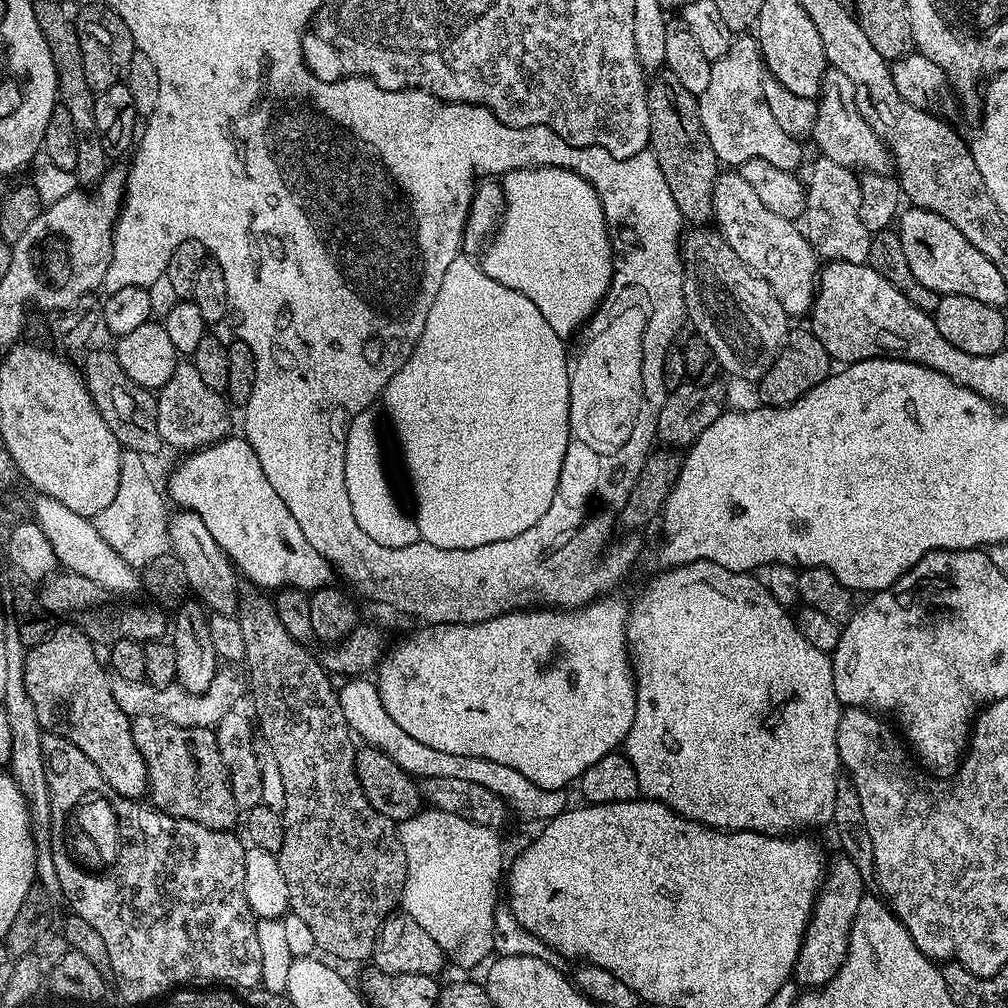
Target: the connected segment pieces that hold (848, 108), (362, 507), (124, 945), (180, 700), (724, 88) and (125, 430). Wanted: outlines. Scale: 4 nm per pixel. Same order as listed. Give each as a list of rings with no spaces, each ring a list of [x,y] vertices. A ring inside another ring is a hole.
[[[829,67],[822,78],[818,114],[811,139],[816,140],[817,146],[820,147],[819,155],[830,162],[838,162],[838,166],[863,170],[868,174],[884,174],[894,164],[891,152],[880,136],[874,134],[874,130],[870,130],[866,118],[860,113],[854,82],[850,82],[850,78],[846,78],[846,74],[842,74],[842,70],[837,68]]]
[[[375,411],[359,412],[348,424],[346,444],[346,482],[354,500],[354,512],[360,526],[378,542],[402,546],[420,538],[415,519],[400,508],[382,468],[382,448]]]
[[[125,796],[120,799],[116,840],[96,842],[96,872],[82,866],[74,854],[63,850],[55,853],[57,870],[62,874],[60,892],[68,899],[72,907],[69,909],[86,918],[102,934],[121,998],[128,1004],[144,1004],[170,991],[175,984],[192,986],[195,980],[201,980],[204,986],[223,982],[240,990],[257,987],[263,978],[262,949],[256,933],[257,921],[244,893],[245,841],[240,841],[235,831],[210,830],[198,822],[168,816],[145,804]]]
[[[232,666],[217,667],[214,680],[210,686],[206,686],[204,692],[191,692],[182,685],[167,684],[159,688],[149,684],[147,680],[130,682],[126,678],[118,678],[113,675],[112,693],[114,702],[122,706],[122,710],[129,716],[157,716],[163,720],[174,722],[174,726],[190,726],[191,728],[210,728],[215,729],[226,714],[230,714],[237,707],[240,699],[246,696],[246,680],[243,675],[236,673],[237,669]]]
[[[737,35],[730,50],[726,50],[722,58],[712,61],[710,82],[698,97],[702,126],[717,154],[723,153],[724,148],[728,151],[722,156],[725,165],[739,166],[750,158],[762,158],[774,166],[782,166],[782,170],[796,172],[804,156],[800,149],[803,147],[801,141],[786,134],[786,130],[778,126],[774,114],[770,114],[770,106],[766,106],[766,94],[762,94],[765,75],[766,65],[755,35]]]
[[[96,348],[93,352],[85,351],[82,375],[84,385],[88,387],[90,398],[94,406],[98,406],[98,414],[110,426],[114,438],[118,438],[121,449],[129,452],[149,454],[162,448],[162,441],[158,434],[158,414],[156,413],[156,396],[151,391],[126,374],[122,366],[118,366],[115,351]]]

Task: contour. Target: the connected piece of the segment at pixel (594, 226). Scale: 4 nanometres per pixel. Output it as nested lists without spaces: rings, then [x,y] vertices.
[[[513,168],[505,176],[508,177],[502,180],[503,215],[499,219],[499,225],[494,235],[487,241],[486,247],[483,249],[484,257],[479,257],[480,269],[486,274],[490,274],[490,278],[502,282],[502,286],[506,286],[510,290],[518,290],[518,294],[526,294],[526,298],[530,298],[530,302],[534,302],[534,306],[538,306],[538,311],[542,314],[542,318],[546,318],[547,324],[554,329],[554,334],[571,338],[576,331],[576,335],[581,331],[585,322],[591,320],[592,313],[604,301],[604,296],[608,293],[608,287],[612,281],[612,238],[608,235],[608,223],[604,217],[602,202],[592,183],[579,176],[577,172],[571,172],[565,168]]]

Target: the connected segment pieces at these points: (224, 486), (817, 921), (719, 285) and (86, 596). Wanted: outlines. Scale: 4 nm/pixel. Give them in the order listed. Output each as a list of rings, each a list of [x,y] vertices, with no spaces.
[[[225,438],[208,448],[197,448],[195,452],[183,457],[185,460],[173,470],[172,477],[168,480],[168,488],[166,484],[171,503],[202,518],[206,530],[210,530],[210,534],[219,539],[220,547],[242,573],[243,579],[253,580],[257,589],[279,590],[288,585],[305,590],[325,587],[331,581],[328,579],[334,576],[332,565],[321,558],[318,550],[310,546],[310,542],[306,542],[306,534],[302,534],[298,522],[294,522],[294,514],[290,514],[285,502],[263,473],[262,462],[258,462],[258,454],[254,454],[247,440],[232,439]]]
[[[837,854],[829,859],[824,873],[824,882],[812,907],[812,920],[806,926],[806,934],[793,968],[792,978],[797,987],[815,990],[823,987],[834,978],[848,957],[850,934],[854,926],[854,918],[858,914],[858,902],[866,894],[866,878],[854,866],[849,856]]]
[[[696,226],[692,233],[685,235],[682,240],[682,259],[684,262],[684,311],[689,325],[696,327],[695,335],[705,340],[717,356],[721,369],[729,377],[748,379],[759,382],[774,366],[782,346],[790,331],[790,318],[786,310],[782,310],[782,302],[774,298],[774,290],[760,275],[750,270],[734,250],[725,242],[719,231],[708,226]]]
[[[61,571],[59,574],[53,574],[48,577],[47,580],[43,581],[39,585],[38,591],[40,593],[40,601],[42,602],[42,606],[46,606],[46,610],[51,614],[53,618],[60,622],[67,622],[73,624],[75,628],[78,630],[82,630],[84,633],[88,635],[92,639],[92,643],[97,646],[111,646],[114,642],[118,642],[119,640],[139,640],[141,642],[147,642],[150,640],[159,640],[161,637],[165,635],[166,632],[166,624],[164,628],[164,616],[159,607],[150,606],[152,608],[143,608],[140,604],[128,604],[132,602],[125,602],[123,599],[117,598],[113,593],[108,592],[102,586],[98,586],[98,582],[90,582],[90,578],[82,578],[78,574],[74,574],[73,572],[65,572]]]

